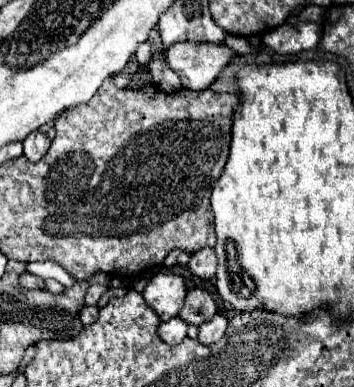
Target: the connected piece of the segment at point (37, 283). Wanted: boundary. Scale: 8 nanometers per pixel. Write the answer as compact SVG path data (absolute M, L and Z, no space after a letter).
M23 272L23 274L19 276L19 284L21 284L23 288L45 288L43 278L33 276L33 274L29 274L29 272Z

